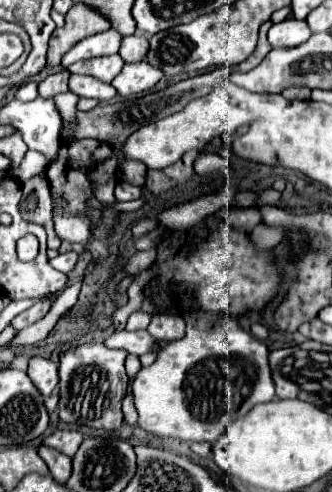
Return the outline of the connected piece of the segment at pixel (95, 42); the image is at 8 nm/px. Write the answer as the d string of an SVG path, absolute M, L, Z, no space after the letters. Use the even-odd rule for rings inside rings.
M115 29L91 35L83 41L79 41L65 57L63 57L63 67L73 65L75 61L83 59L93 59L93 57L103 57L103 55L113 55L119 51L121 45L121 33L115 33Z

